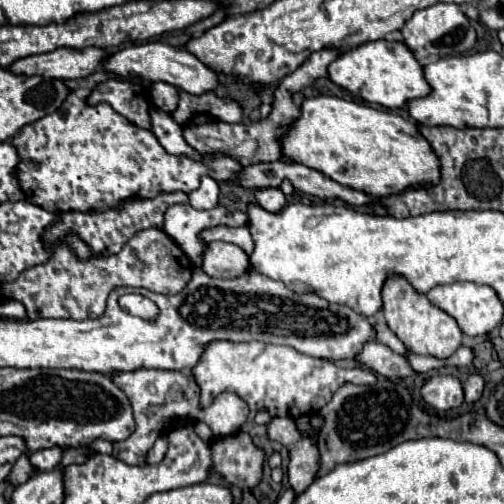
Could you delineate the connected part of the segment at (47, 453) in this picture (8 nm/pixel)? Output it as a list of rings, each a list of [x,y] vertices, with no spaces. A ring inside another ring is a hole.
[[[55,447],[55,449],[39,449],[39,451],[31,453],[29,459],[37,471],[51,471],[61,463],[61,455],[63,455],[63,451],[59,447]]]

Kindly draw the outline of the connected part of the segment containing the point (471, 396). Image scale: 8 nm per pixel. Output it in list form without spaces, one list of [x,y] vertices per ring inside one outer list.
[[[473,373],[473,375],[469,375],[469,379],[463,383],[463,391],[465,391],[465,401],[467,403],[473,403],[473,401],[477,401],[479,397],[481,397],[481,393],[483,393],[483,379],[481,379],[481,375],[479,373]]]

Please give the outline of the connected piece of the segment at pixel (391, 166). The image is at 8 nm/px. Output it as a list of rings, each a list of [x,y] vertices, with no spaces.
[[[331,95],[305,99],[299,117],[287,127],[279,143],[283,157],[373,197],[397,195],[409,187],[439,183],[439,159],[427,139],[417,133],[413,121]]]

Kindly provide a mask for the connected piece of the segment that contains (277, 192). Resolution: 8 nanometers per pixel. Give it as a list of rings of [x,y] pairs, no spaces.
[[[259,189],[255,191],[255,197],[257,197],[257,203],[267,211],[279,211],[287,201],[281,189]]]

